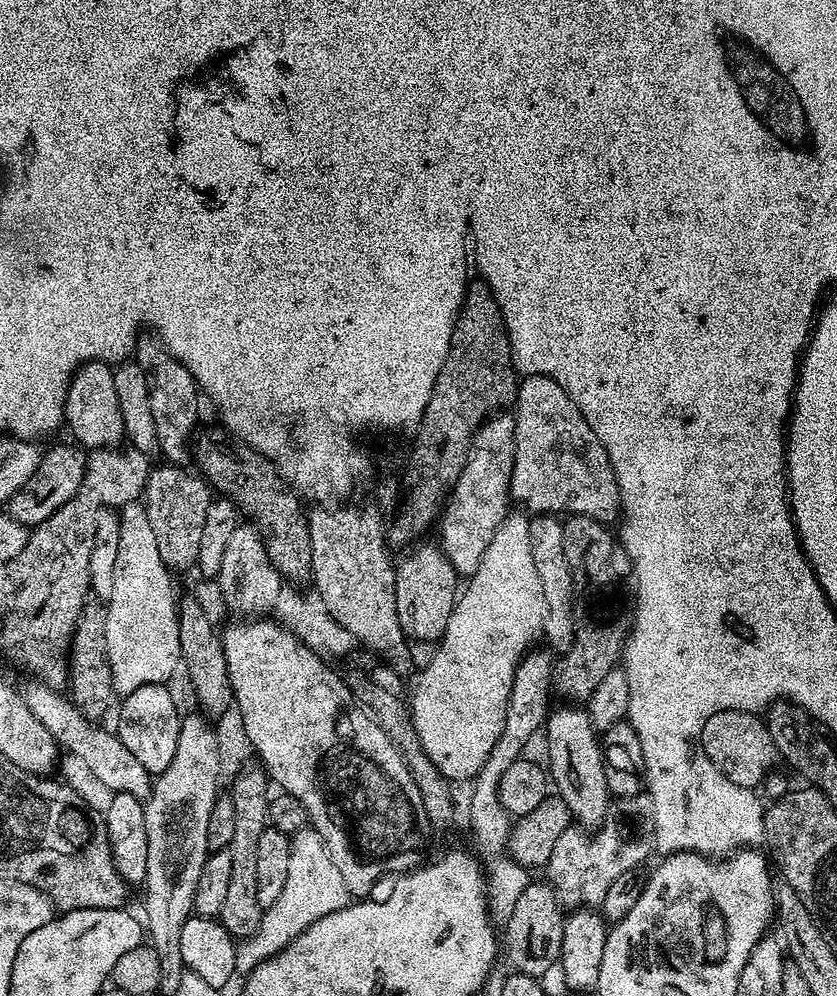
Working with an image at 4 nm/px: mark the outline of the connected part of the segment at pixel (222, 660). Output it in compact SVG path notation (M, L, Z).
M190 596L179 601L177 616L179 618L180 659L184 671L186 670L188 674L188 680L192 683L193 690L196 691L196 700L205 708L203 711L209 717L220 716L227 708L231 709L234 704L221 633L218 630L216 632L203 606Z

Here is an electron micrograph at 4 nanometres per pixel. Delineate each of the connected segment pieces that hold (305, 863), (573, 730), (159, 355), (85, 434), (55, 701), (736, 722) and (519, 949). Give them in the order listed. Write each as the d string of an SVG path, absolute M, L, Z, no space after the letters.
M311 826L304 827L290 836L292 853L286 873L286 886L278 894L278 902L271 904L260 917L260 925L251 936L241 939L236 945L236 971L240 974L253 972L275 952L281 952L298 934L302 934L320 918L326 918L338 910L347 908L350 893L342 874L330 862L324 840Z
M553 707L542 728L542 732L548 735L546 768L550 773L555 795L566 802L573 821L585 830L596 830L603 825L610 803L602 744L583 707L564 707L568 708Z
M141 339L137 343L134 360L142 366L150 386L150 410L154 410L154 424L160 439L160 452L168 455L167 459L171 463L184 466L190 460L190 441L197 431L196 423L200 420L202 396L190 370L186 370L186 366L182 366L178 358L167 352L159 339L151 339Z
M92 360L76 371L68 385L64 418L66 428L72 431L71 439L85 449L111 448L125 439L122 409L118 407L118 390L114 390L114 368L111 363Z
M43 682L31 683L25 688L21 687L19 694L26 702L26 706L30 706L30 714L34 714L34 718L38 718L38 722L42 722L46 730L50 730L57 745L65 753L83 757L95 777L108 787L109 793L134 794L134 798L141 802L147 801L152 793L153 777L146 770L146 766L142 766L142 762L138 762L138 758L134 758L134 754L130 754L130 750L122 746L120 739L111 731L103 732L100 729L102 727L88 721L67 695L59 696L56 693L59 691L55 687Z
M722 708L719 712L713 712L706 726L702 726L700 735L700 746L710 762L716 764L716 769L730 778L730 782L753 790L763 785L766 777L775 769L772 767L778 764L774 738L770 738L767 723L756 716L759 715L755 711L739 712L733 708Z
M529 882L514 906L514 914L510 914L510 922L502 930L502 948L508 951L511 967L522 974L547 977L547 972L551 968L553 971L560 959L565 919L566 912L556 889L547 882Z

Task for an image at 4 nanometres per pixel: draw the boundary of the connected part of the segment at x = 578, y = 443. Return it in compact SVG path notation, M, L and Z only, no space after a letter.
M548 376L523 377L522 404L523 400L522 462L517 462L513 466L512 477L509 480L511 499L515 503L517 500L525 508L523 511L528 514L569 512L569 517L584 517L597 525L608 524L612 519L615 521L622 512L616 469L610 462L606 450L598 442L597 432L590 430L576 403Z

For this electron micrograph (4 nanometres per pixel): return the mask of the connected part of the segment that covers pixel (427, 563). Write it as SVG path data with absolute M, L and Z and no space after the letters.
M435 543L420 544L409 547L401 560L395 565L396 570L396 613L398 614L398 622L402 626L405 637L412 638L417 636L420 640L432 640L431 642L439 641L444 635L448 624L452 623L452 611L458 602L458 584L456 581L458 575L454 566L450 564L444 556L444 552L440 546Z

